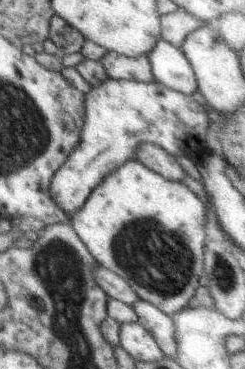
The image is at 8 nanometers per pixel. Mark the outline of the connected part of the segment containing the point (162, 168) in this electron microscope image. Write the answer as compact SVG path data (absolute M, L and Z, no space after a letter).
M143 142L143 145L139 146L139 150L137 150L136 159L151 170L162 174L167 180L184 183L185 178L188 178L187 172L183 170L183 166L175 157L170 152L163 150L163 147Z

